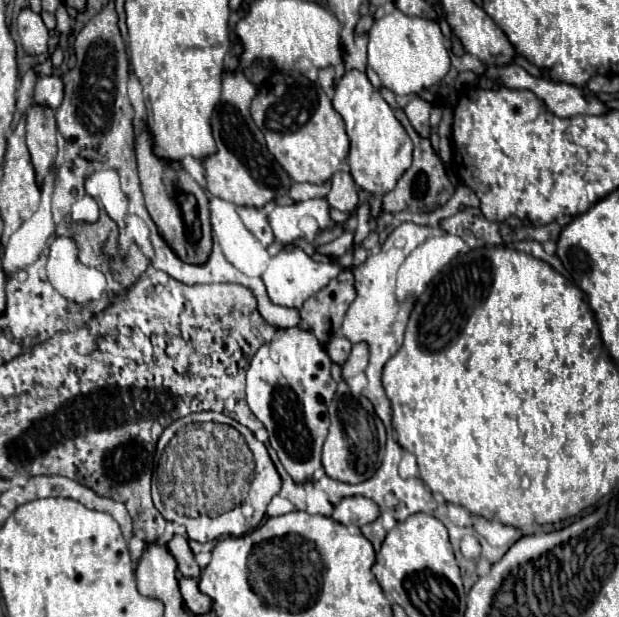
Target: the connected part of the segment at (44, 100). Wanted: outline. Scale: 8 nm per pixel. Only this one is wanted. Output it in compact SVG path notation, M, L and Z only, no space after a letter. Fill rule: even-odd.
M45 75L35 85L35 103L57 109L63 101L63 81L57 75Z

